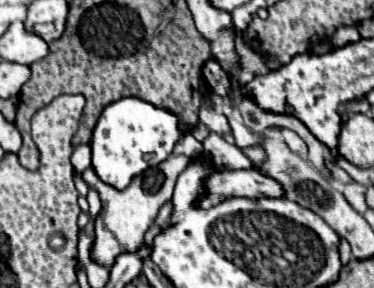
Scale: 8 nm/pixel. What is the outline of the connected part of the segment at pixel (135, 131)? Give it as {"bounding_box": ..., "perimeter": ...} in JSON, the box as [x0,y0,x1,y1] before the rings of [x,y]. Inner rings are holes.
{"bounding_box":[91,97,179,189],"perimeter":[[[125,97],[103,109],[91,139],[91,165],[103,183],[115,189],[125,189],[135,175],[167,159],[179,137],[179,119],[173,113],[157,109],[137,97]]]}

